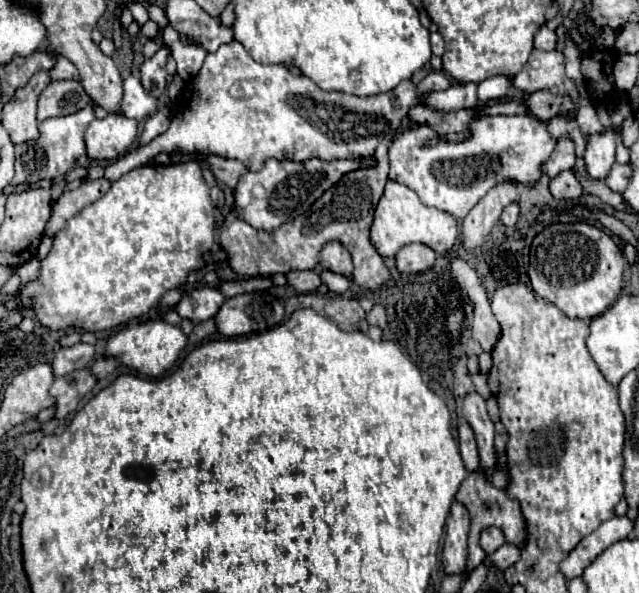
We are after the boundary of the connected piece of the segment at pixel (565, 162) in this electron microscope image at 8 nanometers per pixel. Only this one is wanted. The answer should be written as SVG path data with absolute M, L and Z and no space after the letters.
M560 138L558 146L550 154L546 162L546 172L550 178L554 178L562 170L572 170L576 164L576 154L574 154L574 142L572 138Z

